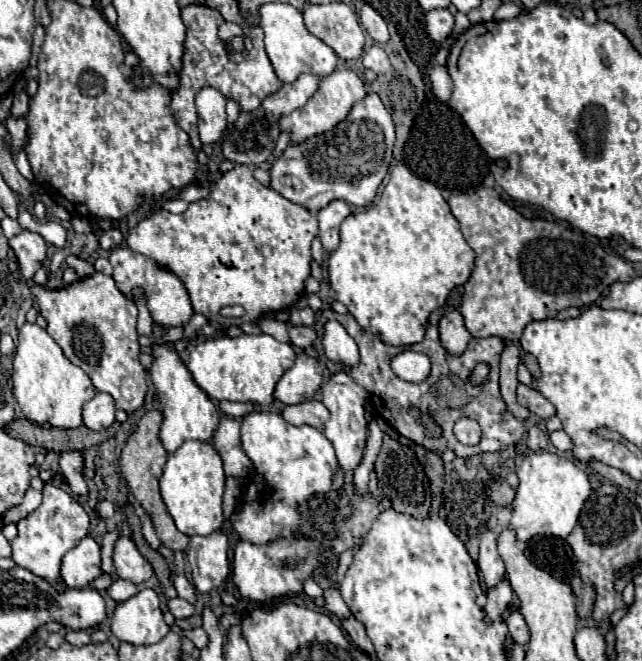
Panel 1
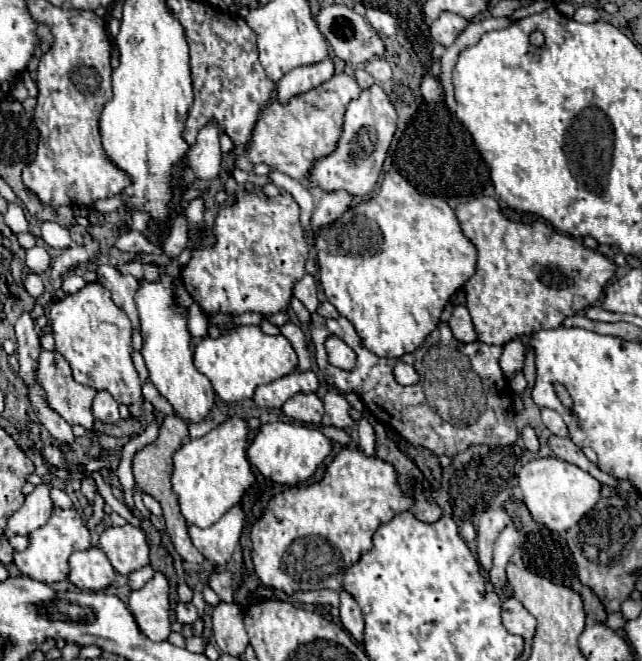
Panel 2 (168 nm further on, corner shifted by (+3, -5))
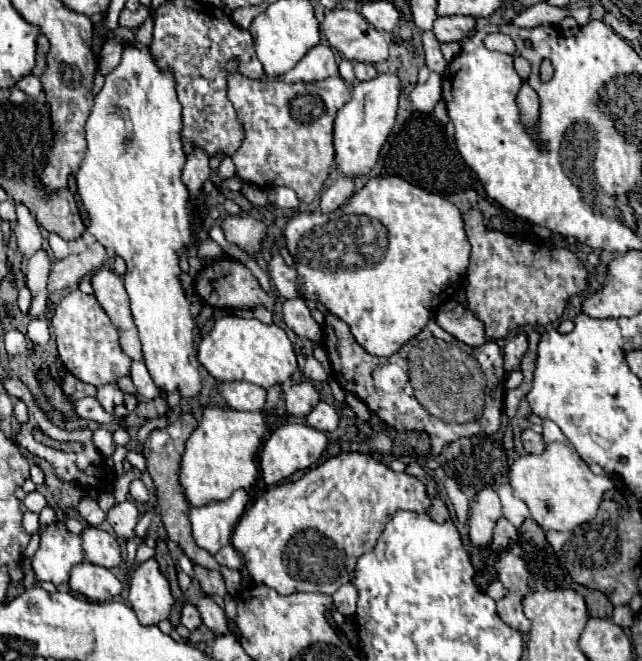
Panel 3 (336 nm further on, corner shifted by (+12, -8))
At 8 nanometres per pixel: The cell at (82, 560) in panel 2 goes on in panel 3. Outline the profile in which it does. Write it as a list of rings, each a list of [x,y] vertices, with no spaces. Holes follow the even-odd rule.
[[[86,560],[72,568],[68,584],[70,584],[72,592],[82,594],[88,600],[96,600],[96,602],[112,600],[122,590],[120,580],[110,570],[90,564]]]

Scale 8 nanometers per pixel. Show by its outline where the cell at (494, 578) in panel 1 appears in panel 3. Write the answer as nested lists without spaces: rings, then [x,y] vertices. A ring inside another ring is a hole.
[[[492,488],[480,490],[472,500],[468,518],[470,542],[476,550],[482,550],[492,542],[498,518],[502,518],[502,506],[498,494]]]

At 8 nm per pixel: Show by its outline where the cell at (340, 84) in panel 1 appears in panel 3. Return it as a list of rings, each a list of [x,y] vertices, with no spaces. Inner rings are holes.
[[[236,74],[228,76],[228,98],[236,108],[238,120],[244,126],[244,140],[232,160],[236,164],[236,174],[258,186],[286,186],[298,194],[302,202],[312,202],[314,196],[322,190],[328,170],[334,164],[334,144],[332,144],[332,124],[338,108],[350,100],[350,86],[342,78],[324,78],[308,84],[284,84],[276,80],[250,80]]]

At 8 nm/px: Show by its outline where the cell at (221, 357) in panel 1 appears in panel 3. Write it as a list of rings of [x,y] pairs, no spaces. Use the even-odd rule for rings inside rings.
[[[238,316],[216,320],[208,338],[198,344],[198,362],[218,382],[250,382],[262,388],[286,382],[298,368],[292,342],[282,328],[276,324],[262,324],[256,318],[246,320]]]

